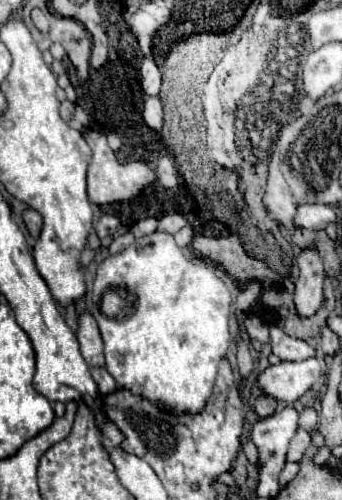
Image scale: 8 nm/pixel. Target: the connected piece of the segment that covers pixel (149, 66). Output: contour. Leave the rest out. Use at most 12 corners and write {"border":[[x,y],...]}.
{"border":[[153,57],[141,61],[141,87],[159,95],[161,69]]}

